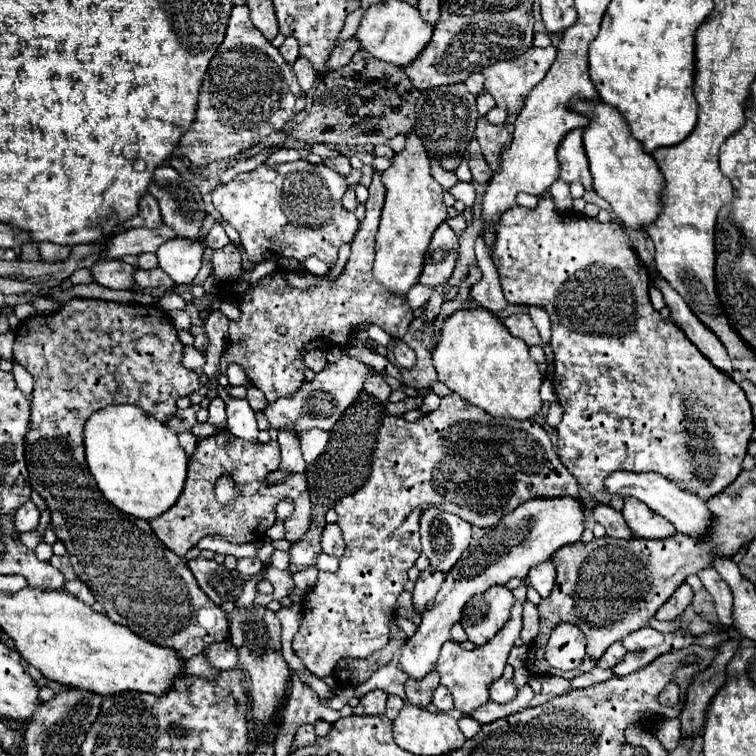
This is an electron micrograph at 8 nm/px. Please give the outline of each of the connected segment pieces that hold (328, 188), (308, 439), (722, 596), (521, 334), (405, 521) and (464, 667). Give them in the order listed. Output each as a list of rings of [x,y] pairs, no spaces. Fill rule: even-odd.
[[[307,160],[275,168],[261,164],[251,172],[237,174],[227,184],[219,184],[213,190],[213,206],[221,218],[239,232],[251,262],[263,262],[275,252],[277,256],[291,256],[299,262],[315,254],[325,264],[333,266],[339,248],[353,242],[359,230],[357,216],[341,206],[345,190],[347,182],[327,166],[315,168]],[[313,222],[323,224],[313,226]]]
[[[319,428],[309,430],[301,436],[299,444],[301,444],[301,450],[303,450],[303,458],[309,466],[315,464],[315,460],[323,454],[323,450],[327,446],[327,440],[329,440],[329,432],[319,430]]]
[[[713,568],[701,570],[699,580],[703,582],[705,590],[713,596],[715,606],[717,606],[717,616],[719,616],[721,624],[731,628],[731,604],[733,604],[733,598],[731,598],[729,586],[721,580],[721,576]]]
[[[511,314],[511,316],[505,318],[503,322],[505,322],[505,326],[509,328],[509,332],[511,332],[513,336],[525,340],[529,346],[541,346],[541,348],[545,350],[545,354],[547,354],[547,360],[553,358],[551,344],[547,344],[547,342],[541,340],[541,336],[539,336],[539,332],[537,332],[533,320],[531,320],[527,314]]]
[[[449,394],[445,398],[441,398],[441,404],[437,410],[429,412],[427,416],[415,420],[415,422],[407,422],[399,416],[391,416],[387,414],[383,418],[383,424],[377,432],[377,442],[375,442],[375,450],[373,450],[373,462],[371,462],[371,474],[367,478],[367,482],[363,484],[361,490],[357,490],[355,494],[343,496],[343,500],[333,504],[333,510],[339,516],[339,526],[343,530],[343,538],[345,538],[345,554],[339,558],[339,570],[337,572],[319,572],[317,584],[315,588],[311,588],[305,598],[303,598],[303,620],[299,626],[299,632],[295,634],[293,640],[293,650],[295,654],[303,660],[303,664],[307,666],[307,670],[315,676],[329,676],[333,672],[333,666],[341,660],[341,658],[365,658],[381,648],[385,648],[385,644],[389,642],[389,622],[395,616],[395,602],[399,598],[399,594],[405,590],[405,582],[409,568],[415,564],[415,560],[421,554],[421,544],[419,544],[419,516],[423,512],[423,508],[427,506],[441,506],[443,510],[449,510],[451,514],[461,516],[463,520],[467,520],[469,524],[477,526],[477,528],[489,528],[491,524],[497,524],[503,516],[507,516],[509,512],[513,512],[521,502],[527,502],[531,498],[559,498],[559,496],[579,496],[579,484],[577,480],[569,474],[567,468],[563,468],[563,464],[559,462],[551,440],[547,436],[547,432],[543,430],[543,426],[539,426],[535,420],[511,420],[511,418],[493,418],[489,416],[485,410],[479,410],[479,406],[469,404],[467,400],[463,400],[457,394]]]
[[[515,600],[507,624],[495,634],[495,638],[491,638],[485,646],[479,646],[475,650],[465,650],[465,648],[461,648],[453,640],[443,644],[439,660],[435,664],[435,670],[441,676],[441,684],[451,692],[455,708],[459,712],[469,714],[469,712],[477,710],[479,706],[483,706],[489,700],[487,688],[489,688],[491,680],[495,680],[495,678],[499,678],[503,674],[503,668],[507,664],[507,656],[509,656],[515,640],[519,638],[519,632],[521,632],[521,614],[523,614],[523,602]]]

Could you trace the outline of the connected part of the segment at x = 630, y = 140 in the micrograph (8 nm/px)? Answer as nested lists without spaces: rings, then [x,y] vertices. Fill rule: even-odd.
[[[573,100],[571,108],[579,110],[581,114],[589,116],[591,122],[585,128],[583,144],[589,158],[589,168],[593,174],[593,186],[595,192],[607,200],[619,220],[619,224],[629,230],[641,234],[645,240],[649,240],[647,226],[653,224],[663,212],[661,194],[665,190],[665,178],[659,172],[659,166],[655,158],[645,152],[643,144],[635,140],[623,120],[613,108],[605,104],[587,104],[583,100]]]

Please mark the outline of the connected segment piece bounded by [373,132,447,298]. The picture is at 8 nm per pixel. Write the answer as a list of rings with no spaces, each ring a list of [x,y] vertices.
[[[415,132],[407,134],[405,150],[395,154],[391,168],[383,172],[383,184],[387,188],[387,194],[375,242],[373,276],[389,292],[405,298],[407,292],[415,284],[419,284],[419,276],[423,272],[423,258],[435,228],[447,218],[443,190],[431,176],[427,152]]]

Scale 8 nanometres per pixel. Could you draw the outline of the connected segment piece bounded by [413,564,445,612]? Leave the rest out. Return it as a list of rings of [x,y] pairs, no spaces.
[[[431,564],[419,574],[419,580],[415,582],[415,592],[413,592],[413,604],[419,612],[423,612],[425,604],[435,598],[435,594],[439,592],[439,588],[443,584],[443,578],[445,578],[445,574],[439,572],[437,568],[433,568]]]

